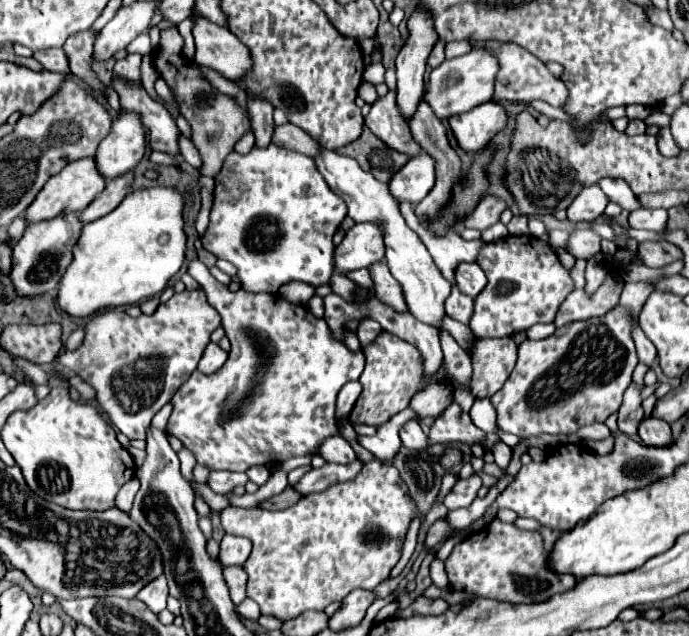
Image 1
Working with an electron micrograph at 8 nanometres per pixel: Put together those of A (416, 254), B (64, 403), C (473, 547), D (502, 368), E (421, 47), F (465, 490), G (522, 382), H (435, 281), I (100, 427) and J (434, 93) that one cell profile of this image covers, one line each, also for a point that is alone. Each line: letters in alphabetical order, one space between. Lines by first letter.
A H
B I
C
D
E
F
G
J

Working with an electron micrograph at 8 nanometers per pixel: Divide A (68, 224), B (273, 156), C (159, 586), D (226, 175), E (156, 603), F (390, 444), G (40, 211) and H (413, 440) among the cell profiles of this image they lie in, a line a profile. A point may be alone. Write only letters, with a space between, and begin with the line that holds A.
A
B D
C E
F
G
H

